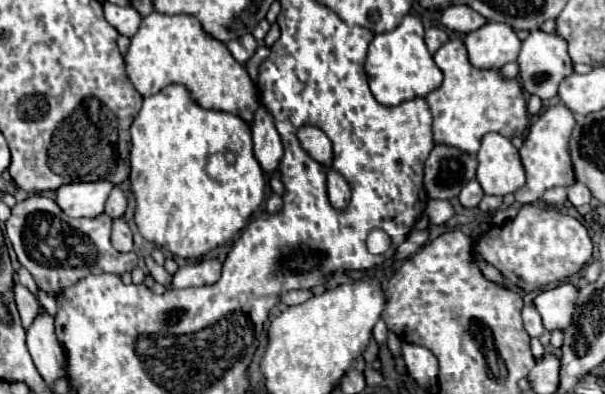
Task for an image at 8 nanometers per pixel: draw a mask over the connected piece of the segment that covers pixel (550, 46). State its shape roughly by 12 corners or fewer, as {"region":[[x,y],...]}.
{"region":[[531,31],[517,63],[523,89],[555,97],[573,73],[567,41]]}

